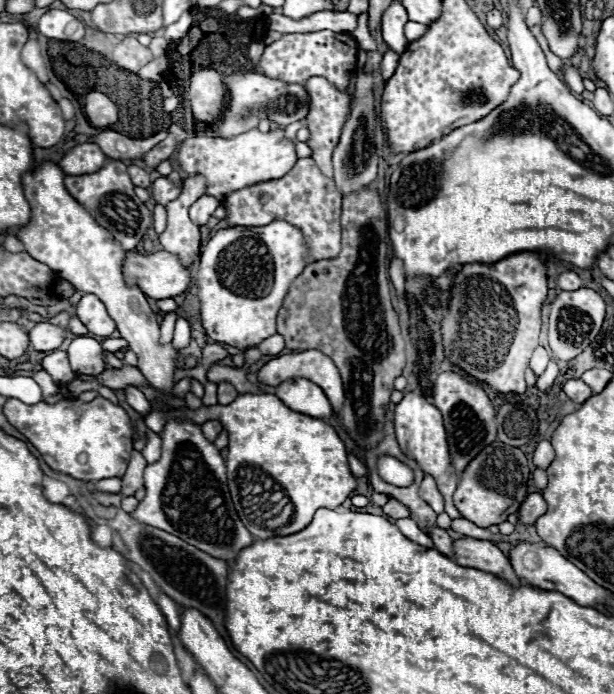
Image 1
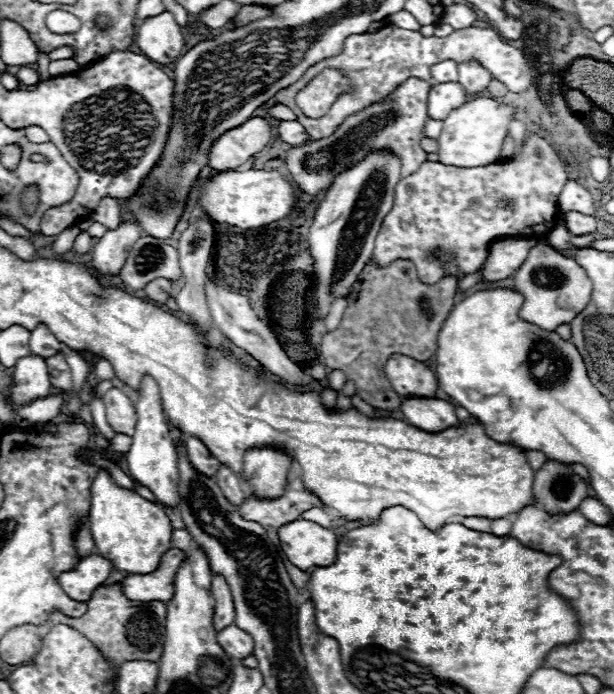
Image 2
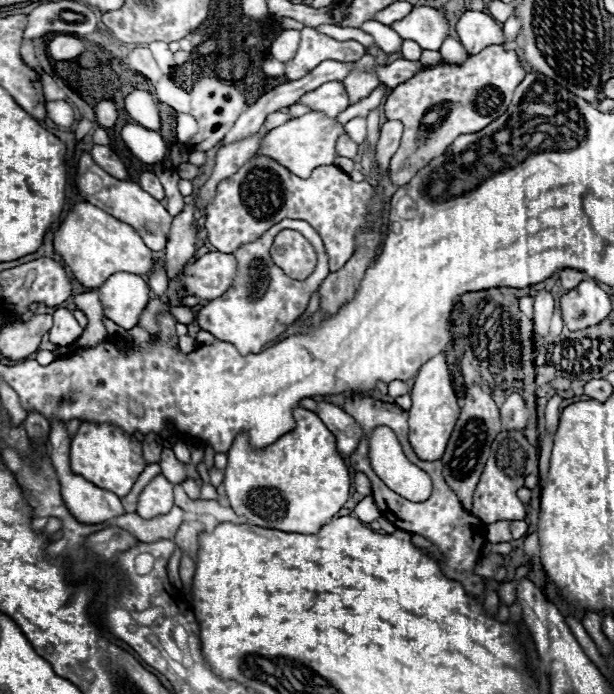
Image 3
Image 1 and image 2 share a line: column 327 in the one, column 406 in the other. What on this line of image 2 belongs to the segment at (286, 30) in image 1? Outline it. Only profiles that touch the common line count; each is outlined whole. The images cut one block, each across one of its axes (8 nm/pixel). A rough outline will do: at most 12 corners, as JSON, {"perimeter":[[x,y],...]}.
{"perimeter":[[406,10],[388,16],[394,26],[404,30],[418,30],[410,12]]}

